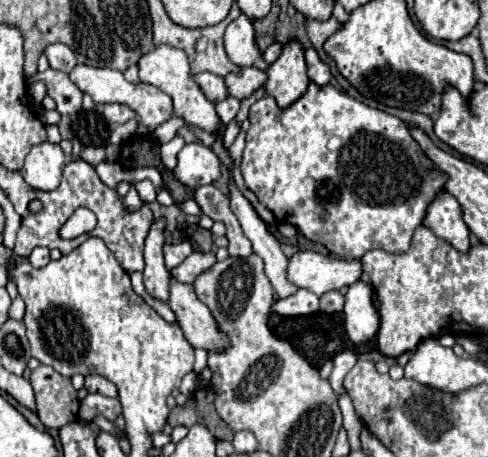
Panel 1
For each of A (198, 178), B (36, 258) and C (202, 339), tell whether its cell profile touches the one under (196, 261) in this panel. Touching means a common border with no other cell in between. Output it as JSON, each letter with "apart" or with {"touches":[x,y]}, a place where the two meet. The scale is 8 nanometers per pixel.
{"A":"apart","B":"apart","C":{"touches":[180,281]}}

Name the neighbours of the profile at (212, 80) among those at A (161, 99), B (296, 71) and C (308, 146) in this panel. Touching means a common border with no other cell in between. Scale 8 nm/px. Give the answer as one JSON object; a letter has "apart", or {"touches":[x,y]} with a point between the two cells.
{"A":"apart","B":"apart","C":"apart"}

